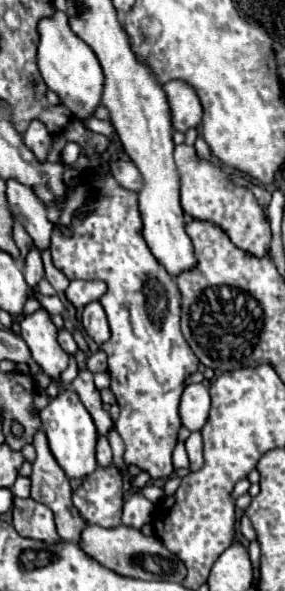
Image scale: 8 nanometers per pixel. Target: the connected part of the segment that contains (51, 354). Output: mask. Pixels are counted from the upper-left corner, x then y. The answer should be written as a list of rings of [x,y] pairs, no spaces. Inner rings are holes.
[[[39,308],[37,312],[27,314],[27,316],[21,320],[19,326],[21,326],[21,338],[27,342],[33,360],[41,366],[41,370],[43,370],[47,376],[53,378],[53,382],[57,382],[57,384],[61,386],[59,374],[67,368],[67,364],[69,364],[69,354],[67,354],[67,352],[59,346],[59,342],[57,342],[57,326],[53,324],[51,314],[49,314],[45,308]]]

